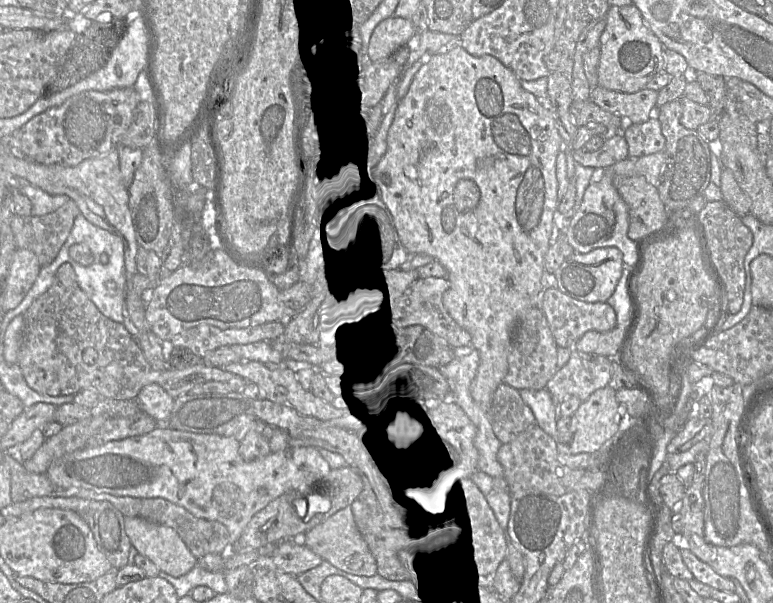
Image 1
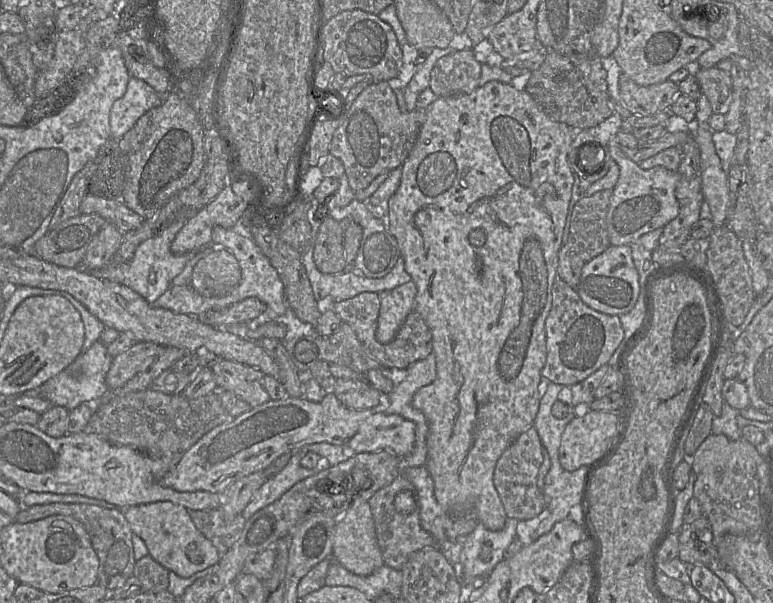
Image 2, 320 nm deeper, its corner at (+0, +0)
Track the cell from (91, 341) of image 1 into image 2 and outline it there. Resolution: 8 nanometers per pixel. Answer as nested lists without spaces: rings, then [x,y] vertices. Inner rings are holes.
[[[208,358],[217,384],[217,391],[229,391],[247,402],[250,407],[270,400],[263,386],[264,373],[257,368],[223,358]]]

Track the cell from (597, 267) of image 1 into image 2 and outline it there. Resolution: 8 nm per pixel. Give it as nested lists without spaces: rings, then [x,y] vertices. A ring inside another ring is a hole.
[[[610,245],[604,252],[587,262],[582,268],[580,282],[575,290],[587,306],[598,312],[621,315],[631,311],[639,297],[640,284],[630,245]]]

